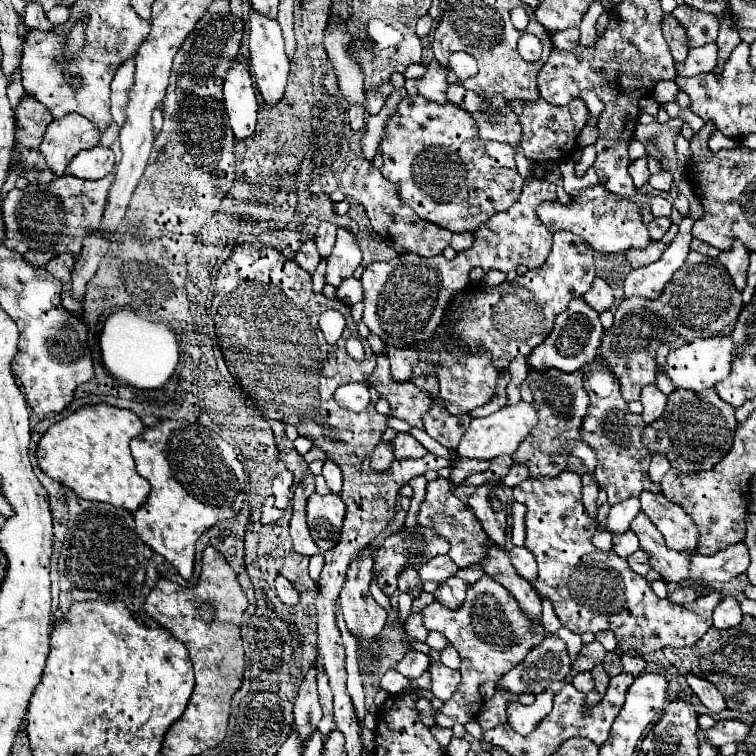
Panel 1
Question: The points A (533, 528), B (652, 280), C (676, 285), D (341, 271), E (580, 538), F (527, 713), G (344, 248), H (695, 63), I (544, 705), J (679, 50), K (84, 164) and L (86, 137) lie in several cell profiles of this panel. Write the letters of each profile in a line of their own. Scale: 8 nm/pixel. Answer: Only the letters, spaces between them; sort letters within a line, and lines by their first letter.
A E
B
C
D G
F I
H
J
K
L

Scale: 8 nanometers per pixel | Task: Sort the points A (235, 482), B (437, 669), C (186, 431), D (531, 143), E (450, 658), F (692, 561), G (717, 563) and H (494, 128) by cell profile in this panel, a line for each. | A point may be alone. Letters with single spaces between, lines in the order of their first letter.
A C
B
D
E
F G
H

